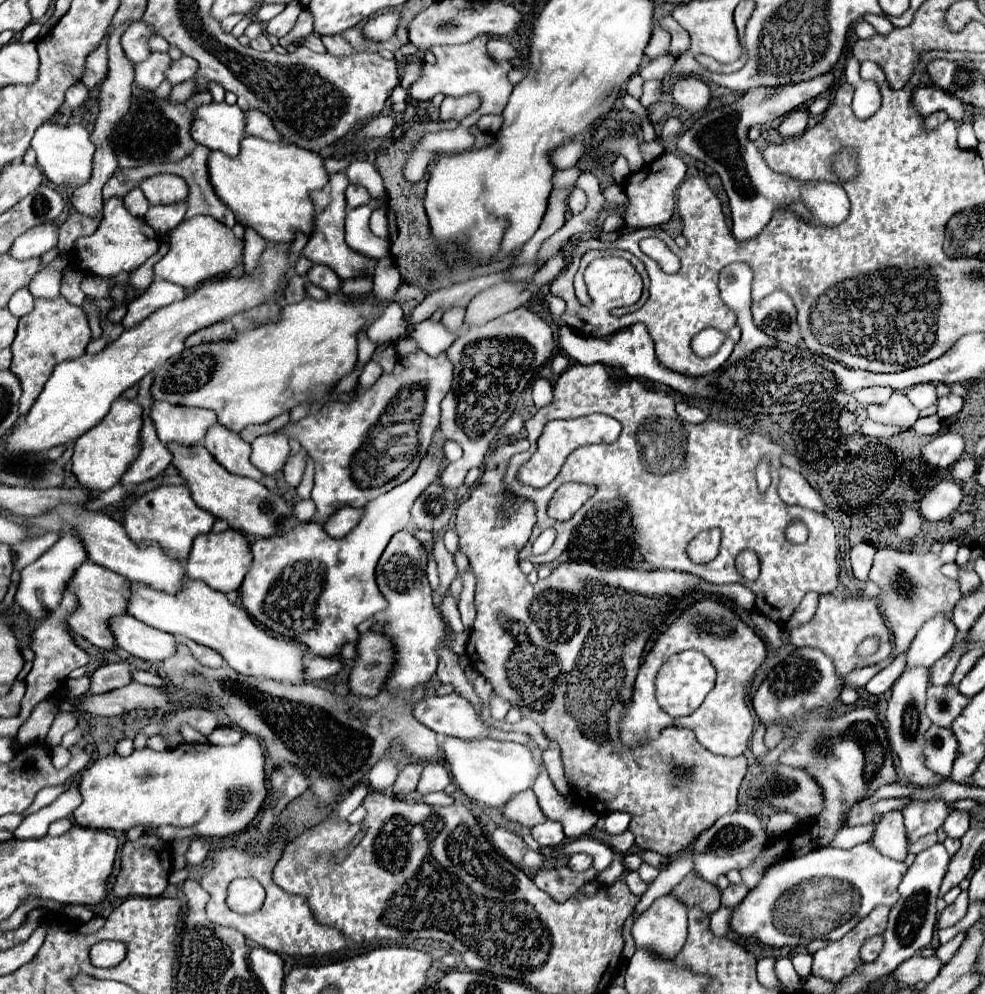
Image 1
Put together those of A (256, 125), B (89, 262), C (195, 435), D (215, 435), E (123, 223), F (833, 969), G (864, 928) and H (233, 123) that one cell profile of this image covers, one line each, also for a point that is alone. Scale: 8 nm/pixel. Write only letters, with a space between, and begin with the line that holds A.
A
B E
C
D
F G
H

